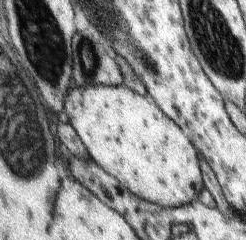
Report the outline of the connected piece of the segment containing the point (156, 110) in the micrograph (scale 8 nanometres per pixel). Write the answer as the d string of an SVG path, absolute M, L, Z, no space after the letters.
M73 85L65 106L90 158L134 195L173 208L200 200L206 188L200 154L188 134L151 95L141 96L125 85Z

